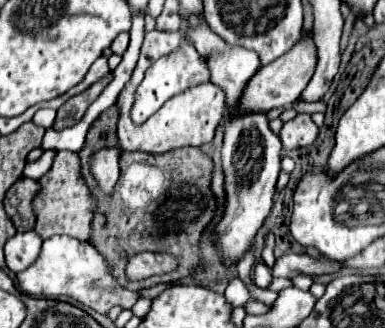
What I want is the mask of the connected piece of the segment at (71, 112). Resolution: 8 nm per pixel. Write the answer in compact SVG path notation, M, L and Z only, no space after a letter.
M112 72L106 74L104 78L100 78L96 84L92 84L82 94L72 96L68 102L64 102L60 106L60 110L58 110L58 116L56 116L56 122L54 122L54 130L64 130L64 128L70 128L70 126L78 124L84 118L88 106L100 96L100 92L110 84L110 80L112 80Z

